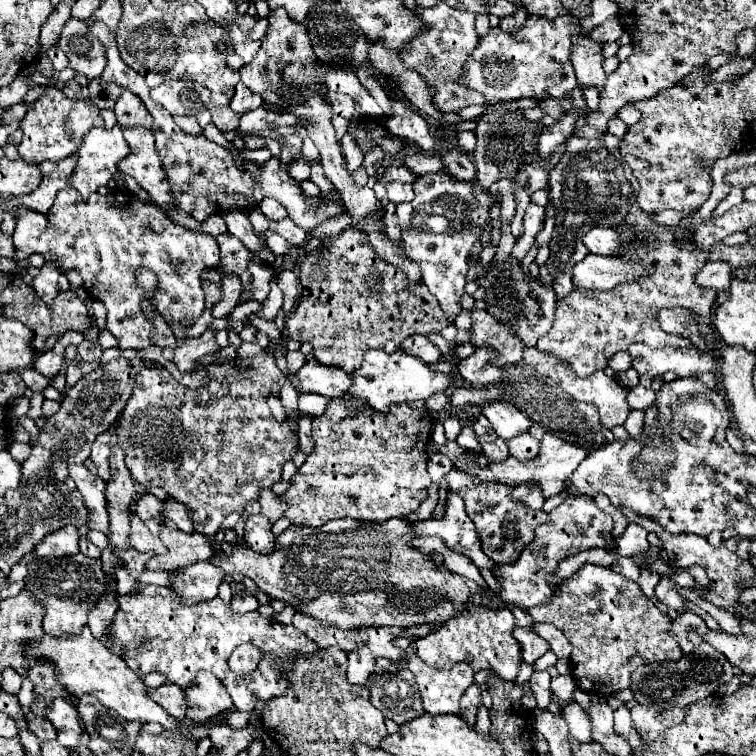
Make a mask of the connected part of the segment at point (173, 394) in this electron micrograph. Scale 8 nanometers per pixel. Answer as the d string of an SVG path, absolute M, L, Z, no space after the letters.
M262 352L254 358L234 358L222 364L210 364L208 370L212 370L210 384L192 390L180 386L166 368L144 368L144 372L140 372L136 378L136 388L132 390L120 422L116 428L112 426L94 440L90 458L98 468L98 476L102 480L109 480L110 447L119 445L124 450L126 464L136 482L164 488L170 496L174 496L176 502L192 510L196 532L214 538L228 514L242 514L248 502L258 500L262 488L272 488L282 480L282 466L292 460L300 448L298 436L292 432L290 416L278 422L268 408L268 398L280 398L280 390L286 382L272 356Z

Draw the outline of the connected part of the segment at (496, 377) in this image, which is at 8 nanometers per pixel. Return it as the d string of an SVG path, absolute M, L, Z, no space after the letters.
M478 346L476 352L458 364L458 374L464 382L472 386L490 386L500 382L502 368L492 364L490 360L496 358L496 350L490 346Z

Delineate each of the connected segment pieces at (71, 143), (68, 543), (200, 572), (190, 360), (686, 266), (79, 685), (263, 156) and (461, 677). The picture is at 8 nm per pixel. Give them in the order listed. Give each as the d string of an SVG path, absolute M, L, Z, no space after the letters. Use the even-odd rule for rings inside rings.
M50 86L44 98L30 104L24 120L20 122L24 138L18 146L18 152L26 164L42 164L46 160L56 162L68 158L80 148L80 140L94 126L104 126L100 108L96 108L96 104L92 104L90 100L66 98L58 88Z
M66 526L60 528L52 534L48 534L36 548L34 554L38 558L58 558L58 556L74 556L80 548L78 548L78 528L76 526Z
M210 560L196 562L178 572L180 574L172 580L172 588L180 592L180 598L186 604L196 604L200 600L210 600L212 596L216 596L216 590L226 576L226 572L214 566Z
M208 328L202 336L192 338L192 340L182 340L178 342L178 348L174 350L174 364L182 372L192 372L196 368L196 360L208 354L218 352L220 346L216 344L216 330Z
M634 206L630 210L628 220L624 220L624 224L640 224L642 228L648 228L648 240L644 240L644 244L640 244L640 248L636 248L636 252L628 252L628 256L636 256L636 260L644 260L648 262L648 266L652 268L652 276L648 276L648 280L636 280L632 284L620 284L614 290L606 290L606 292L596 292L596 290L574 290L570 292L564 300L558 300L556 306L556 322L552 326L552 330L538 340L538 350L544 354L554 354L554 358L558 360L566 360L568 364L572 364L574 372L584 378L590 376L598 370L604 370L608 366L608 360L612 354L626 350L630 344L634 342L644 342L652 348L662 348L662 346L690 346L688 340L680 338L680 336L672 336L666 334L656 320L652 320L652 312L656 312L656 308L692 308L696 314L696 322L700 328L702 336L708 336L708 340L716 340L714 336L714 328L712 328L712 306L716 300L716 292L714 290L706 290L700 288L694 282L696 272L700 270L692 270L692 252L680 252L674 244L672 244L672 232L668 232L668 226L658 226L654 222L650 222L650 214L646 214L644 210L640 210L640 206Z
M84 626L80 634L70 634L70 636L54 638L54 636L44 634L42 640L36 642L30 648L28 656L32 660L36 660L36 658L52 660L56 670L58 670L60 684L64 684L64 688L68 688L70 694L82 696L82 694L90 692L104 706L112 708L114 712L118 712L128 722L134 722L134 720L138 720L138 722L158 722L168 732L176 732L176 734L182 732L182 724L176 718L172 718L162 706L158 706L150 698L148 686L144 684L144 680L136 672L132 672L120 656L112 654L96 636L92 636L88 626Z
M260 148L256 150L243 149L241 152L242 158L256 160L258 164L264 164L272 156L271 152L267 148Z
M410 652L408 668L416 676L422 704L428 714L460 714L460 698L474 682L474 670L468 664L454 664L448 672L434 670Z

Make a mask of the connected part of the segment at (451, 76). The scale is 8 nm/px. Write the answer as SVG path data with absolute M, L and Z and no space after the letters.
M436 4L430 8L416 6L412 12L426 28L420 32L420 36L414 36L412 42L408 42L408 46L400 52L404 68L420 72L420 76L432 88L432 102L444 112L456 112L460 108L486 104L486 98L480 92L470 90L468 86L458 82L464 74L464 64L468 56L478 44L478 36L474 30L476 14L454 10L448 4Z

